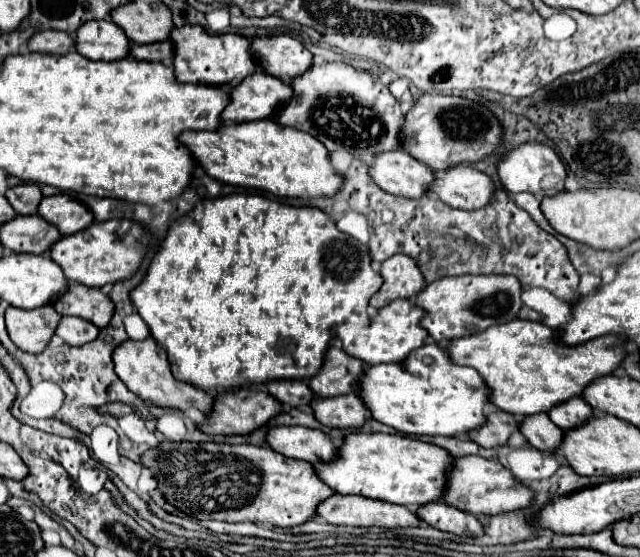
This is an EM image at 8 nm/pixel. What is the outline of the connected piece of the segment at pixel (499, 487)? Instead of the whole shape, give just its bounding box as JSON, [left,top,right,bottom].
[445,455,533,515]

